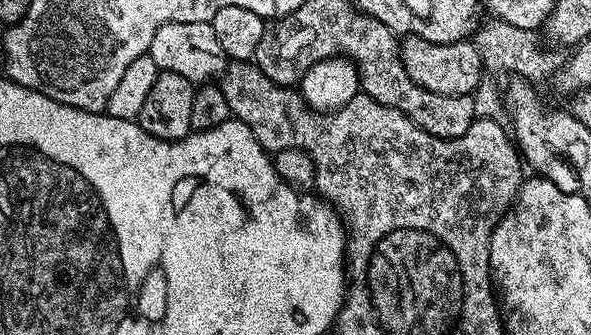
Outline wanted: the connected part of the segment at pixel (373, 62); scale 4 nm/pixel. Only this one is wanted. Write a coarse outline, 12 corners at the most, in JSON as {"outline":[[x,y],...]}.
{"outline":[[385,24],[359,34],[359,84],[438,138],[475,122],[470,94],[429,92],[405,72]]}

